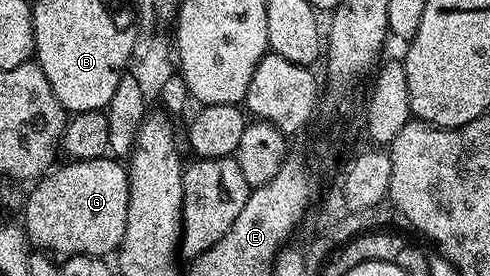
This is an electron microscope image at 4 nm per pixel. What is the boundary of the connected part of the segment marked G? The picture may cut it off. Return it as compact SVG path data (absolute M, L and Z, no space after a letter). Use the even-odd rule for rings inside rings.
M110 155L64 165L64 168L56 167L32 187L36 188L23 204L21 227L36 249L56 257L110 257L110 252L112 255L125 238L125 218L129 218L126 167Z

